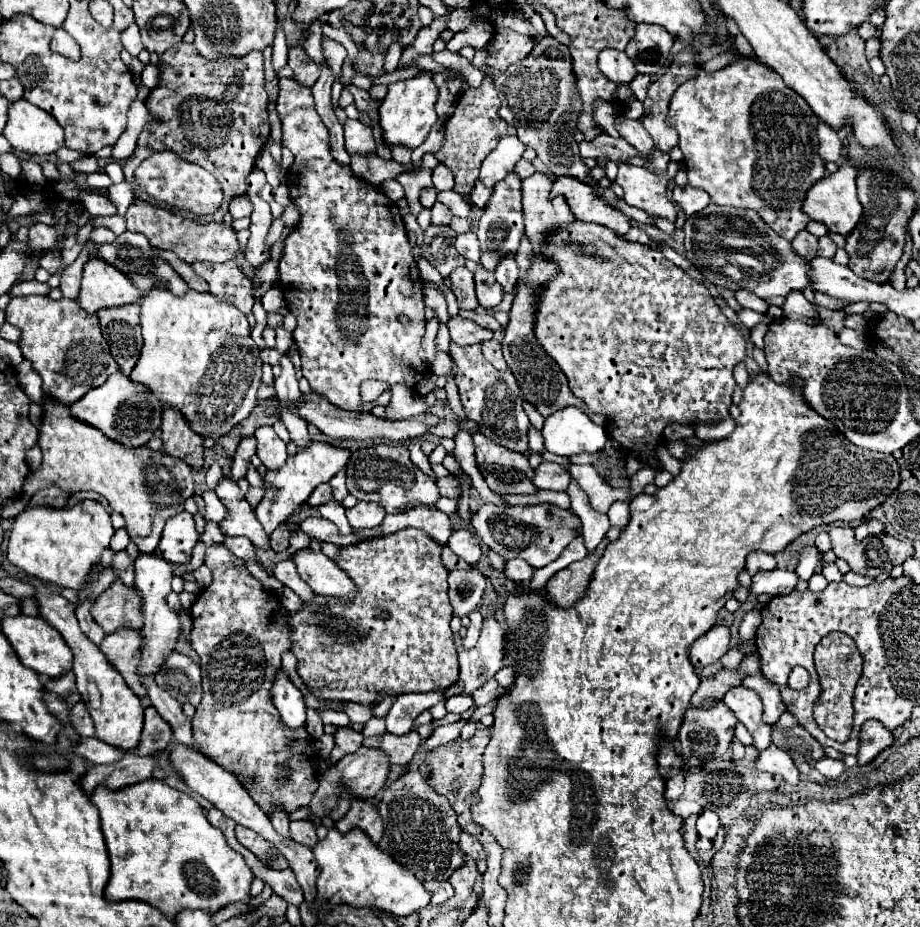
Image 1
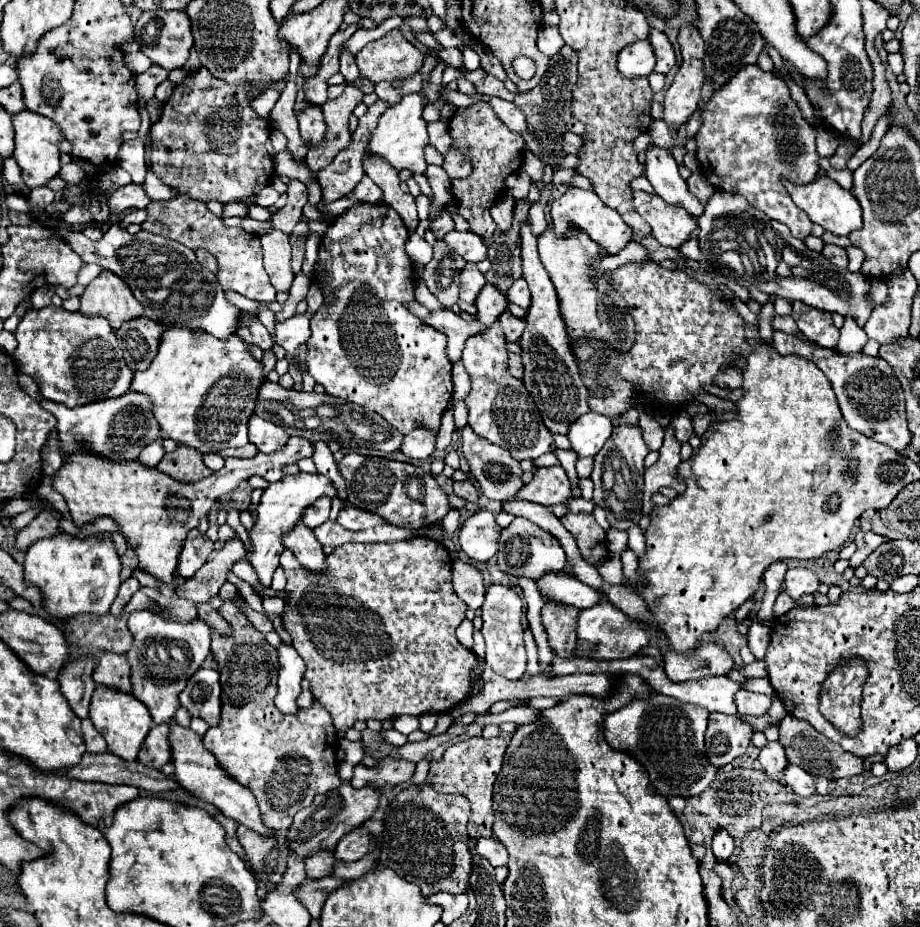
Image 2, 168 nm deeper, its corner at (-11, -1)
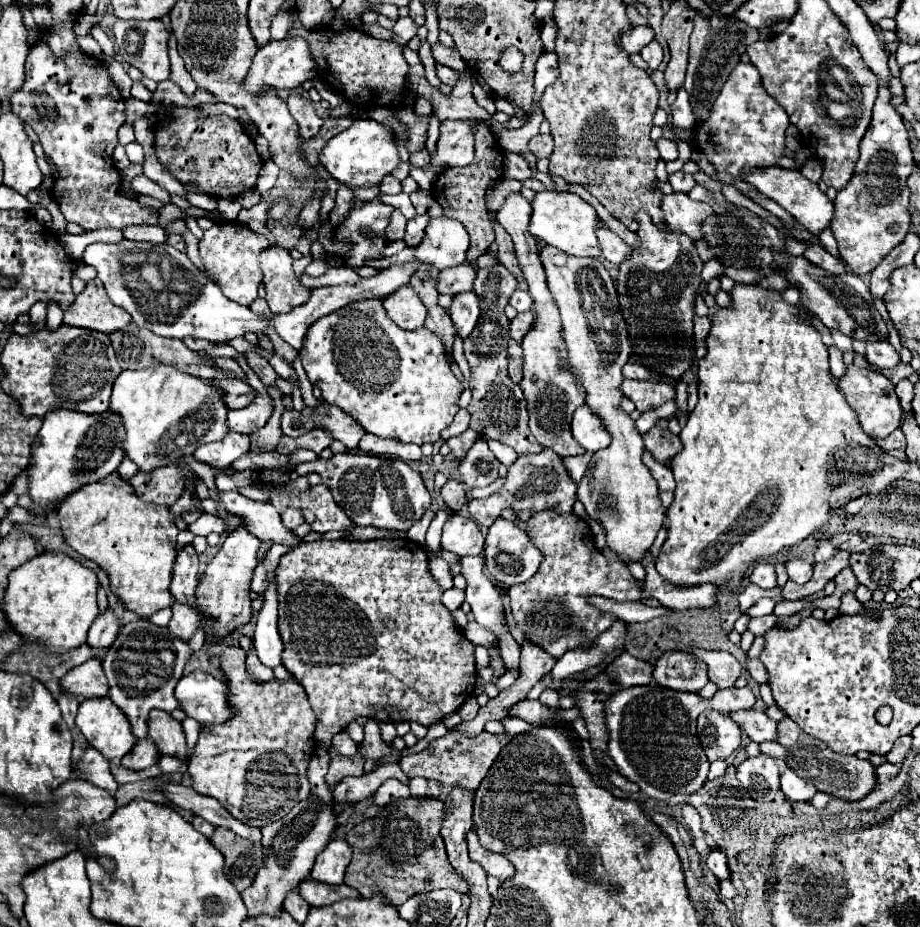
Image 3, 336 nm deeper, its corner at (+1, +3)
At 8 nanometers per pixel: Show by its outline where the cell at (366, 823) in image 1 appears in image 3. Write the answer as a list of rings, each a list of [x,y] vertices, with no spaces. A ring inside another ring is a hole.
[[[344,839],[330,841],[326,849],[316,857],[310,879],[328,885],[344,883],[344,871],[350,863],[350,857],[352,857],[352,847]]]

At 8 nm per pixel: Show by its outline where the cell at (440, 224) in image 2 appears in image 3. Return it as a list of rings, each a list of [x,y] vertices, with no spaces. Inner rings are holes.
[[[416,215],[414,219],[408,221],[408,229],[406,229],[406,237],[404,237],[408,247],[416,247],[422,241],[426,225],[428,225],[428,215]]]

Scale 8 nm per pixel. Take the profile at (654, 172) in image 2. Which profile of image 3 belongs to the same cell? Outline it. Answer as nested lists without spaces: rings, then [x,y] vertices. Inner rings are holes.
[[[672,193],[662,199],[662,211],[666,217],[666,223],[672,231],[684,233],[690,239],[698,241],[704,237],[702,223],[706,217],[710,217],[714,211],[708,203],[692,201],[684,193]]]

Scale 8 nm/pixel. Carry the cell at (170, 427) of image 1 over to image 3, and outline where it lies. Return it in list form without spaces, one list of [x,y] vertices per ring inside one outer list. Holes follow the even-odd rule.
[[[168,465],[164,469],[154,469],[152,473],[138,473],[130,479],[130,483],[140,501],[172,507],[184,491],[180,475],[178,465]]]

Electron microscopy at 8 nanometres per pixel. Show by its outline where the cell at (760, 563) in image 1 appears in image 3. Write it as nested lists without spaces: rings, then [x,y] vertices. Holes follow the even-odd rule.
[[[758,563],[750,575],[750,581],[762,589],[774,589],[776,587],[776,573],[770,563]]]

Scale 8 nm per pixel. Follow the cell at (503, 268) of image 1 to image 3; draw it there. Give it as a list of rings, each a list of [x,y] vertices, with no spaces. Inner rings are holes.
[[[516,289],[510,297],[510,305],[516,307],[518,311],[528,311],[528,309],[532,309],[532,297],[526,291]]]

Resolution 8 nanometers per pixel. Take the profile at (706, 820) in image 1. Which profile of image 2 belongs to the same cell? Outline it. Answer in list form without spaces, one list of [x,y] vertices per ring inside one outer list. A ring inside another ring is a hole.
[[[716,829],[712,837],[712,853],[716,855],[716,859],[728,861],[732,851],[734,851],[734,839],[728,835],[726,829]]]

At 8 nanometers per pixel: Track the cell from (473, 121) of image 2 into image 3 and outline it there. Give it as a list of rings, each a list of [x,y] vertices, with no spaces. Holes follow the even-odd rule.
[[[480,125],[476,131],[476,157],[474,157],[474,161],[468,167],[444,169],[432,187],[432,195],[442,205],[444,215],[450,219],[458,219],[470,235],[470,249],[466,253],[466,261],[470,265],[476,265],[478,257],[488,253],[488,249],[494,241],[494,229],[492,229],[492,223],[488,219],[488,211],[484,205],[484,193],[492,183],[502,179],[502,171],[504,171],[502,161],[504,161],[504,153],[496,145],[494,135],[490,133],[490,129]]]

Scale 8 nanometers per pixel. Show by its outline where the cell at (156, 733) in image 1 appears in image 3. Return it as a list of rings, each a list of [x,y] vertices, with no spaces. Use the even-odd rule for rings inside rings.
[[[144,739],[144,741],[138,741],[126,757],[122,757],[120,765],[126,769],[132,769],[132,771],[142,771],[146,767],[152,767],[158,761],[158,757],[160,757],[160,753],[158,753],[156,745],[152,743],[152,739]]]

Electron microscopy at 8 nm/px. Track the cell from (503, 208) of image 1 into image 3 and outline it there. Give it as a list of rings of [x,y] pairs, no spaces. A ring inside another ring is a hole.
[[[494,265],[476,271],[474,293],[480,297],[480,321],[470,337],[464,339],[464,355],[470,365],[470,391],[472,401],[468,411],[472,415],[470,427],[478,431],[482,437],[498,439],[504,445],[510,445],[518,455],[540,453],[542,445],[532,437],[528,429],[528,407],[522,395],[520,385],[512,383],[508,377],[508,317],[504,307],[508,305],[508,297],[516,289],[514,275],[508,273],[504,265]]]

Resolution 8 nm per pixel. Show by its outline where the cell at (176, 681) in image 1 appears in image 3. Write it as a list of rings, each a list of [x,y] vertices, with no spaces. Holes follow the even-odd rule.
[[[192,671],[176,685],[176,699],[184,713],[198,723],[224,723],[234,709],[228,701],[228,685],[206,671]]]

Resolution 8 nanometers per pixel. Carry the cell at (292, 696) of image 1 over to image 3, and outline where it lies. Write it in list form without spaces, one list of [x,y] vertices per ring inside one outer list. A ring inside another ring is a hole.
[[[276,577],[270,579],[268,587],[262,593],[262,607],[258,613],[256,623],[256,635],[254,635],[254,647],[258,653],[258,659],[262,665],[274,669],[282,663],[282,639],[278,633],[278,587]]]

